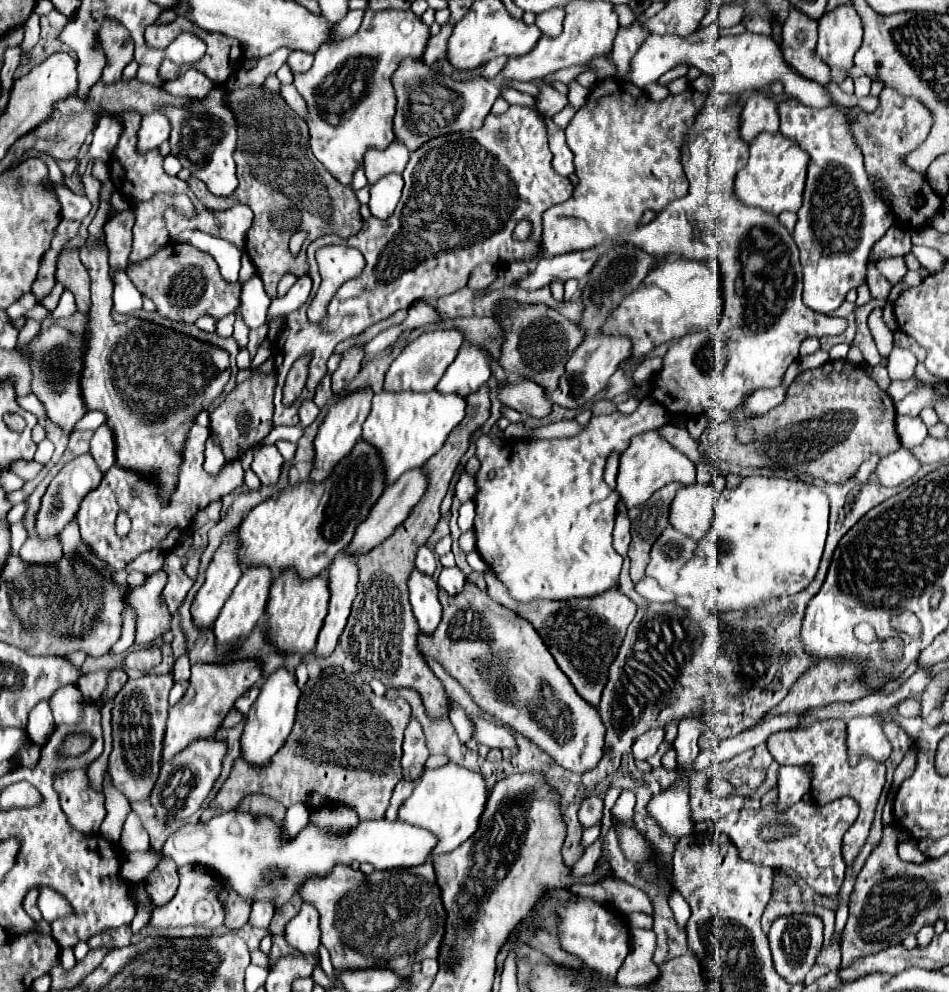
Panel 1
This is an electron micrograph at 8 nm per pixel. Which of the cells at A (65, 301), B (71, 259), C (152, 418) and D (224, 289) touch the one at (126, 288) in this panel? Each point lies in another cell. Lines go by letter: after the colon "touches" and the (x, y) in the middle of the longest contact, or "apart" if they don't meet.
A: apart
B: apart
C: touches (112, 294)
D: touches (131, 281)

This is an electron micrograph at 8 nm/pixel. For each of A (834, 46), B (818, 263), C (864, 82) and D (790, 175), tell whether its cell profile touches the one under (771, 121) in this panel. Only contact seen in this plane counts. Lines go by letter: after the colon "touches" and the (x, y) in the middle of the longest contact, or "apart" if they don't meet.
A: apart
B: touches (778, 117)
C: apart
D: touches (762, 132)

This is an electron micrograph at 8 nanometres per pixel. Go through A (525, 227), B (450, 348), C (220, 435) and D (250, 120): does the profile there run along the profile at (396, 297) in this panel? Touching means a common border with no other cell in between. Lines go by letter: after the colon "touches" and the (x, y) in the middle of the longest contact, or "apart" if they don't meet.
A: touches (515, 227)
B: apart
C: touches (272, 399)
D: touches (356, 232)

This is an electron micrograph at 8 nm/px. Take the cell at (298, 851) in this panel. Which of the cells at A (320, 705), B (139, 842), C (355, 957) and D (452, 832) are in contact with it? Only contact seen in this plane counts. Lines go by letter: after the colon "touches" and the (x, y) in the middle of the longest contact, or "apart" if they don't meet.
A: touches (221, 813)
B: touches (136, 851)
C: touches (322, 877)
D: touches (423, 828)

